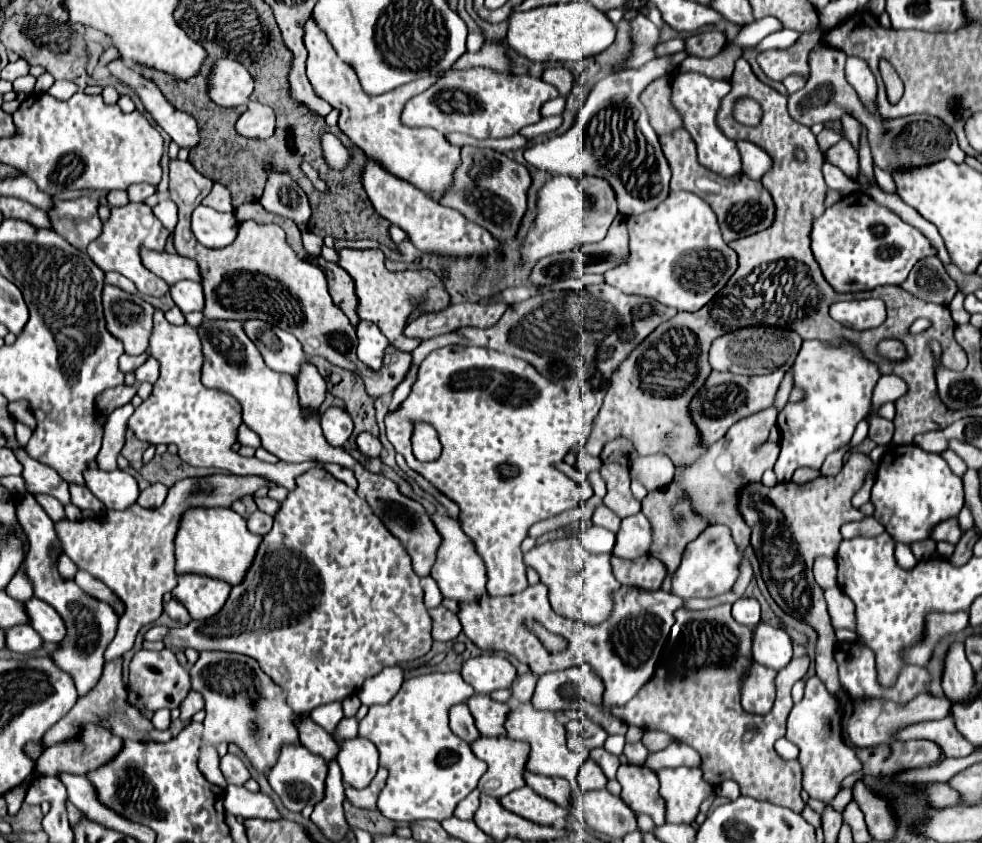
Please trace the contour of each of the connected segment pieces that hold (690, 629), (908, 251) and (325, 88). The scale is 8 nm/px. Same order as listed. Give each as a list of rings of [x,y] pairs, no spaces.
[[[717,605],[703,611],[677,609],[675,625],[671,629],[671,641],[665,645],[661,661],[655,675],[639,689],[639,693],[623,707],[609,707],[609,711],[625,721],[627,725],[637,725],[641,729],[657,729],[669,733],[673,739],[687,743],[701,755],[703,779],[709,785],[719,785],[725,779],[735,781],[741,787],[741,795],[749,795],[759,801],[769,801],[775,805],[785,805],[795,813],[801,813],[805,803],[801,799],[801,767],[799,761],[785,761],[773,749],[775,741],[785,735],[785,719],[793,707],[791,687],[795,681],[803,679],[809,667],[809,657],[795,657],[791,665],[783,667],[775,678],[776,698],[767,715],[751,715],[741,709],[739,703],[739,679],[749,667],[751,659],[751,629],[739,625],[731,617],[731,605]]]
[[[851,193],[825,209],[813,223],[811,249],[825,281],[837,293],[869,291],[879,285],[901,285],[917,261],[937,255],[937,249],[919,229],[901,221],[893,211],[877,205],[867,193]]]
[[[309,17],[301,25],[301,29],[305,31],[303,43],[309,53],[309,57],[307,57],[309,83],[317,97],[321,97],[323,101],[327,101],[331,107],[335,107],[339,111],[339,123],[337,123],[339,129],[357,147],[361,147],[369,159],[379,161],[393,175],[413,183],[415,187],[421,187],[433,199],[439,199],[453,181],[453,171],[459,165],[459,149],[453,149],[453,145],[449,145],[445,141],[445,137],[441,133],[437,133],[435,129],[429,129],[429,127],[417,129],[417,127],[403,125],[401,111],[411,97],[429,89],[433,83],[437,83],[437,79],[443,73],[421,77],[417,81],[411,81],[407,85],[395,87],[393,91],[373,97],[363,91],[355,69],[339,59],[339,55],[335,53],[333,45],[327,39],[327,35],[321,29],[317,29],[317,23],[313,21],[313,17]]]

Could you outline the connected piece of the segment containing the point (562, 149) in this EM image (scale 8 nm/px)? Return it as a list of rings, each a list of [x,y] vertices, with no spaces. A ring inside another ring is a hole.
[[[680,51],[655,57],[639,69],[623,69],[607,75],[591,89],[575,119],[575,125],[563,135],[549,137],[543,143],[529,147],[525,151],[525,159],[549,175],[567,175],[575,179],[593,175],[605,179],[615,191],[621,215],[639,215],[655,209],[655,205],[659,205],[669,193],[671,169],[665,163],[659,139],[647,121],[647,113],[639,101],[639,95],[653,79],[671,73],[685,57],[687,53]],[[635,131],[645,137],[645,145],[631,145]]]

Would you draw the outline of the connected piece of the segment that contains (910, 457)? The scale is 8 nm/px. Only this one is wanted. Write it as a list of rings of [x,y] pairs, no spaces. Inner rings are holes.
[[[895,445],[889,447],[881,459],[881,465],[875,473],[875,485],[871,489],[871,503],[875,507],[873,517],[885,527],[885,531],[895,537],[899,543],[913,543],[927,539],[931,529],[939,525],[941,521],[947,521],[951,517],[957,517],[963,509],[963,485],[961,477],[957,477],[949,465],[939,457],[937,453],[927,453],[917,445]]]

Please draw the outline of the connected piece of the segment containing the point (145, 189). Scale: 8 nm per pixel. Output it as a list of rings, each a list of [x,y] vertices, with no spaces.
[[[135,183],[135,185],[129,185],[129,189],[127,189],[129,201],[143,201],[143,199],[151,197],[153,193],[155,193],[155,187],[149,183]]]

